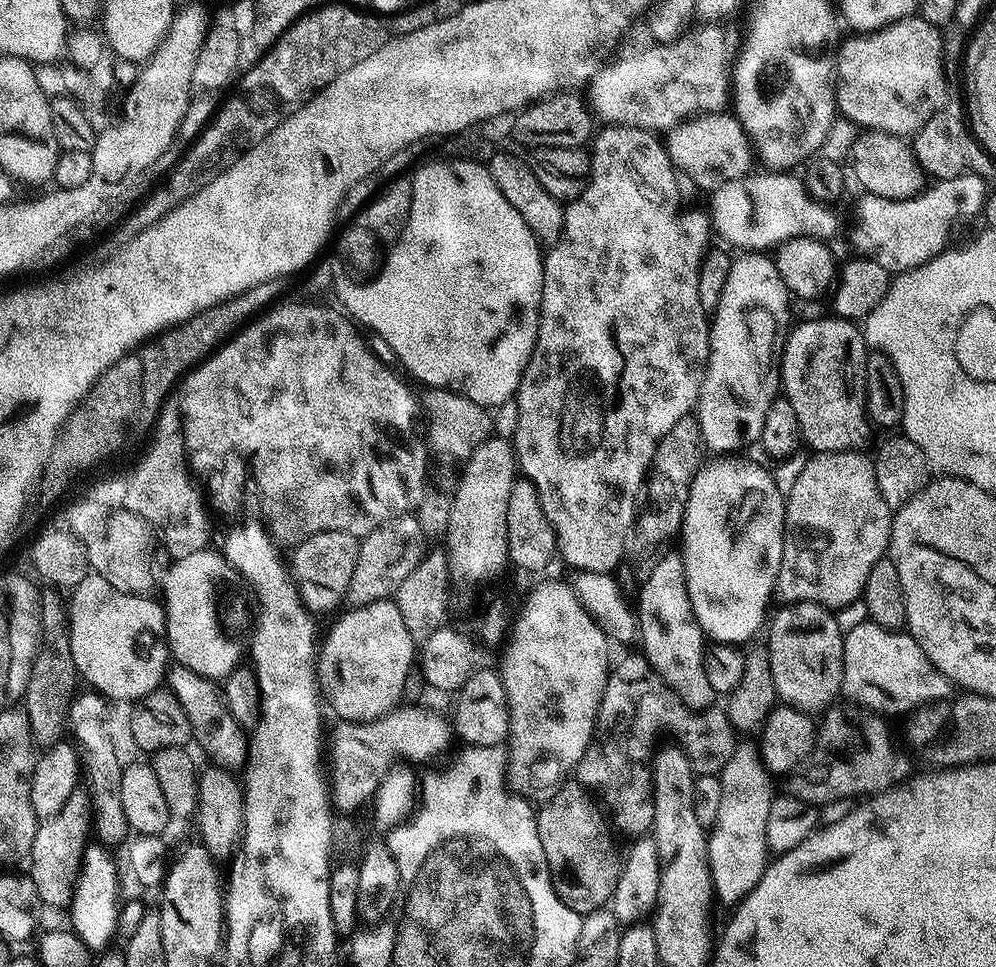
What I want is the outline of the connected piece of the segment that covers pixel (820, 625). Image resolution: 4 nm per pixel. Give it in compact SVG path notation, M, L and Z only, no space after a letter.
M798 602L784 604L776 617L771 617L770 627L767 629L768 641L766 647L770 658L770 674L774 678L777 697L787 707L796 708L800 712L809 714L823 713L831 709L832 704L841 695L840 683L844 673L844 633L838 630L835 615L829 609L814 602Z

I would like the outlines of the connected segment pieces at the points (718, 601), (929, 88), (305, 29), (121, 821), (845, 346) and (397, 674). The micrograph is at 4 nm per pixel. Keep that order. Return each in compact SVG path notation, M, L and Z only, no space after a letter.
M724 454L712 458L709 464L708 461L701 463L692 477L684 520L678 533L678 541L684 547L684 577L694 618L698 618L698 626L709 641L733 646L747 645L747 640L760 627L765 627L764 611L776 592L776 575L782 566L784 549L786 496L779 492L768 468L766 470L762 465L742 457L740 454Z
M913 14L905 16L903 20L897 20L896 23L889 25L886 29L881 29L878 33L856 34L853 35L853 40L845 39L839 45L836 57L836 107L839 115L864 130L885 132L891 136L902 136L905 138L915 136L919 128L926 126L929 118L949 103L948 80L944 77L944 40L940 37L940 32L941 29L937 25L926 22L924 17L919 14Z
M326 2L300 16L272 47L261 55L263 57L249 71L241 75L241 78L246 81L245 88L252 88L252 84L272 84L272 88L278 90L278 94L284 100L309 99L328 82L333 81L338 74L344 73L350 66L357 65L363 59L370 58L370 55L383 46L389 38L388 32L380 27L377 15L364 16L348 6Z
M84 690L73 699L68 714L70 732L76 735L75 743L82 751L86 778L88 774L86 791L92 800L95 839L102 845L113 846L112 844L120 843L123 845L129 839L130 829L126 814L122 810L122 759L120 760L119 754L116 753L116 744L108 733L107 706L109 707L105 697L99 692Z
M831 318L832 320L808 320L791 329L787 340L784 341L784 352L780 355L780 383L782 385L782 396L794 406L794 415L798 418L800 427L800 438L805 445L812 447L813 453L817 452L850 452L853 450L867 449L868 439L874 431L870 423L870 417L866 407L866 374L868 373L869 347L864 343L863 331L853 321L847 318Z
M391 599L347 610L319 645L314 660L318 688L341 721L376 720L401 703L404 683L414 668L414 645Z

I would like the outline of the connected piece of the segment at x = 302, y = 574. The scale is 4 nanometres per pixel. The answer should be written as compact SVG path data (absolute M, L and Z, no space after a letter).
M338 530L308 536L291 549L290 575L297 596L309 612L319 614L347 593L348 583L354 574L354 562L358 562L359 549L360 540L357 537Z

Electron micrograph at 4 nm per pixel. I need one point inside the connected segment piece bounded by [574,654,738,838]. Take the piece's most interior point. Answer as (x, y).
(637, 707)

